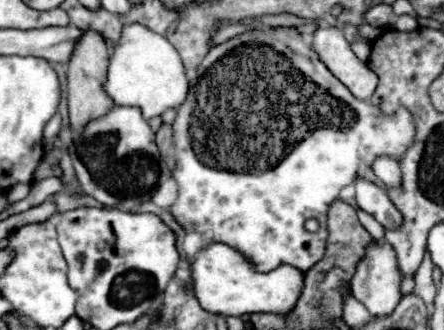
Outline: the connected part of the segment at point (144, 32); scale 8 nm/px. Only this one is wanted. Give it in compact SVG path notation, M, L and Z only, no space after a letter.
M125 23L121 37L111 51L103 89L115 105L139 107L143 117L149 121L163 115L167 109L181 107L189 91L189 81L179 53L163 35L141 23Z

